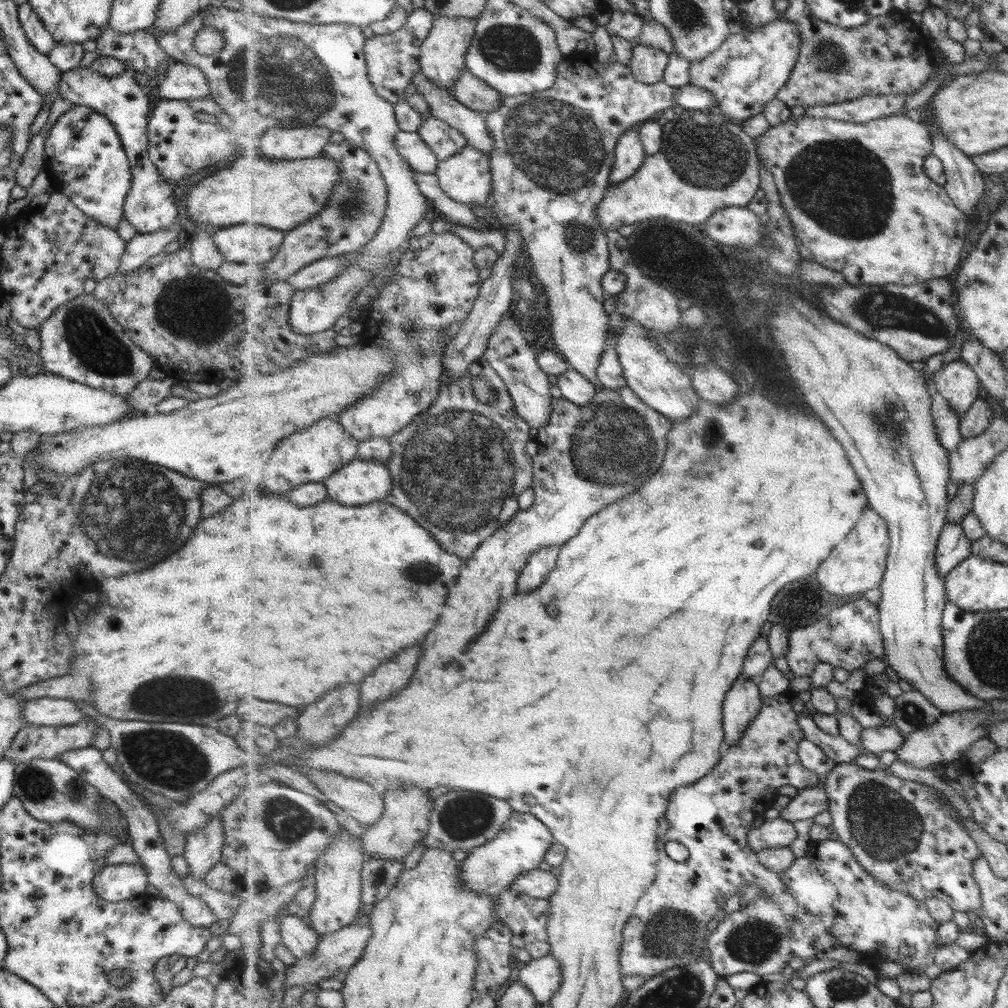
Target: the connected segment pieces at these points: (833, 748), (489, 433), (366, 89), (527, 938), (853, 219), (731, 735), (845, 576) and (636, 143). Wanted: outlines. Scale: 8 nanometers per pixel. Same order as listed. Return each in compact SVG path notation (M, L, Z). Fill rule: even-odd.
M813 711L810 712L810 715L797 716L797 722L804 730L805 739L817 743L817 746L820 746L837 764L854 762L863 753L861 747L851 744L841 735L827 734L819 726L816 726L815 720L813 720Z
M484 357L480 358L469 367L465 376L451 380L448 384L443 383L440 396L432 408L418 414L412 424L389 438L393 457L387 466L393 478L393 491L386 501L425 527L445 550L449 550L449 554L468 560L484 539L491 537L499 524L503 524L501 520L493 520L499 518L505 500L533 487L534 458L525 452L527 442L534 442L529 436L529 428L530 424L516 412L507 383ZM476 376L484 376L493 385L498 392L497 402L485 404L477 398L472 386Z
M228 3L217 8L209 6L205 8L205 10L197 13L197 15L191 17L187 22L184 22L179 28L175 29L175 31L171 33L161 33L161 35L155 39L158 46L165 51L166 56L172 58L175 63L189 63L190 65L195 66L195 68L198 68L205 75L209 87L209 98L221 108L221 112L233 119L234 125L239 128L240 133L243 134L244 140L257 140L267 132L267 129L271 129L272 127L303 128L304 126L325 126L329 130L332 130L332 132L342 132L345 135L346 140L351 141L352 144L364 147L380 166L388 186L388 210L384 218L384 224L381 225L380 232L376 234L376 237L365 246L365 249L361 249L359 253L349 256L349 259L352 260L352 264L350 264L336 280L332 280L331 282L328 282L328 284L324 284L323 286L320 286L320 288L315 288L313 290L295 291L292 298L292 308L290 309L290 325L294 331L302 335L309 336L310 334L315 334L315 332L329 330L335 326L335 322L337 322L341 316L349 314L352 302L358 297L361 289L370 285L370 280L376 275L375 270L390 265L392 263L392 255L397 254L397 252L403 252L411 240L410 236L413 229L415 229L423 218L425 218L425 214L427 214L427 210L429 210L429 204L427 204L428 198L419 190L419 185L415 180L414 168L407 162L407 159L400 153L400 150L396 145L396 134L400 131L400 124L397 122L395 107L380 94L377 94L376 87L374 87L371 82L368 73L368 60L366 59L364 51L366 39L365 36L363 36L363 32L361 32L362 28L359 27L360 26L347 23L309 25L305 22L291 22L286 18L271 18L261 14L243 13L237 6ZM209 27L215 28L215 30L221 34L221 38L223 38L223 49L217 52L216 55L201 56L193 51L194 36L197 34L197 30Z
M513 889L503 890L495 897L497 920L523 938L524 948L532 959L548 956L551 953L551 944L547 925L552 916L552 902Z
M805 114L801 117L792 116L789 120L787 120L787 122L778 124L777 126L771 124L768 131L763 133L761 136L755 138L755 140L756 143L761 147L762 161L765 161L766 167L774 174L775 182L781 195L782 204L788 211L789 217L795 226L796 236L799 238L799 242L801 242L801 244L805 246L805 248L810 250L813 256L813 260L815 260L821 266L842 273L846 282L848 282L849 284L855 286L861 286L863 284L883 286L897 283L901 283L902 285L907 286L916 285L920 282L931 281L932 279L936 278L948 278L949 274L951 274L951 272L953 272L953 270L957 268L957 264L961 262L961 254L963 254L963 248L965 248L965 240L967 240L968 216L960 209L960 207L956 205L956 203L953 202L953 199L948 194L948 191L945 190L944 185L937 184L925 172L925 159L931 154L934 147L934 144L931 141L931 132L929 128L927 128L925 123L922 123L921 121L915 122L913 118L909 118L909 116L906 116L904 114L881 117L869 122L864 122L863 124L859 124L858 122L843 122L842 120L837 120L835 118L815 118Z
M741 675L734 683L724 700L724 729L726 746L735 746L745 730L753 724L757 714L761 712L764 698L758 681Z
M869 507L849 536L837 545L831 556L821 564L819 578L825 590L832 595L862 596L865 592L879 590L884 582L885 568L887 568L887 554L889 554L889 528L877 512Z
M630 128L623 134L616 146L615 162L613 165L610 182L621 182L631 178L644 163L647 151L641 140L639 129Z

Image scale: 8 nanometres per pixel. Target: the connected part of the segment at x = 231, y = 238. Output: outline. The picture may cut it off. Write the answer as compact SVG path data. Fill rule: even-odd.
M236 224L210 235L225 262L266 264L279 253L286 231L265 225Z

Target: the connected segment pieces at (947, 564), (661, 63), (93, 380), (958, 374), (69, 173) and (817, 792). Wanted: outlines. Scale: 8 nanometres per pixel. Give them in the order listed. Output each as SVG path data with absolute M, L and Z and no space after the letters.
M946 523L936 550L939 576L945 580L953 569L971 557L972 541L960 524Z
M635 42L633 58L629 66L639 82L657 84L664 80L665 69L668 68L669 61L668 52Z
M93 293L77 295L55 308L38 326L38 335L40 348L37 354L42 360L43 370L111 394L124 396L130 393L139 382L147 379L149 370L155 367L152 358L131 342L125 330L114 321L109 309L106 309L106 304L97 300Z
M963 360L951 362L934 374L937 392L950 402L962 416L976 400L984 396L984 389L973 367Z
M72 105L56 119L52 127L46 132L44 138L44 168L52 182L52 192L59 192L83 213L93 220L116 228L122 217L122 206L126 190L130 187L131 173L119 135L114 126L101 114L93 112L87 106Z
M823 782L807 787L791 798L789 804L781 810L781 817L788 821L807 820L829 808L829 795Z

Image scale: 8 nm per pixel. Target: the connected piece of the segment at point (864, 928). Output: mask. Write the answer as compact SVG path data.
M825 839L819 853L806 852L780 873L789 894L811 915L821 920L823 929L831 932L849 950L871 956L881 954L889 962L925 969L931 965L949 971L964 965L971 952L959 944L938 946L940 924L924 901L893 890L873 873L868 873L856 859L852 848L843 841Z

